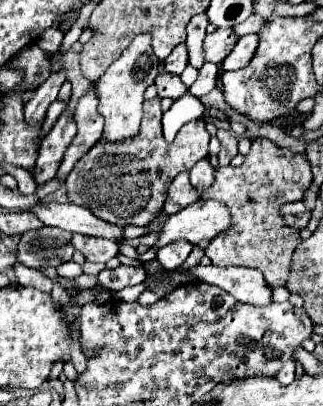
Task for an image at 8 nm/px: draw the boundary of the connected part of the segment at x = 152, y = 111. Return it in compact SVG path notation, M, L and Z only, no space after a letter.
M160 96L144 102L144 118L140 134L132 140L110 144L110 142L98 142L88 154L82 156L82 160L74 166L70 176L66 178L66 190L72 204L86 206L94 216L118 224L118 226L146 226L150 224L164 208L164 200L168 196L168 186L176 178L176 174L190 170L192 164L208 156L208 140L210 134L206 132L204 120L196 118L190 120L180 128L174 142L166 142L162 136L162 110L160 110Z

